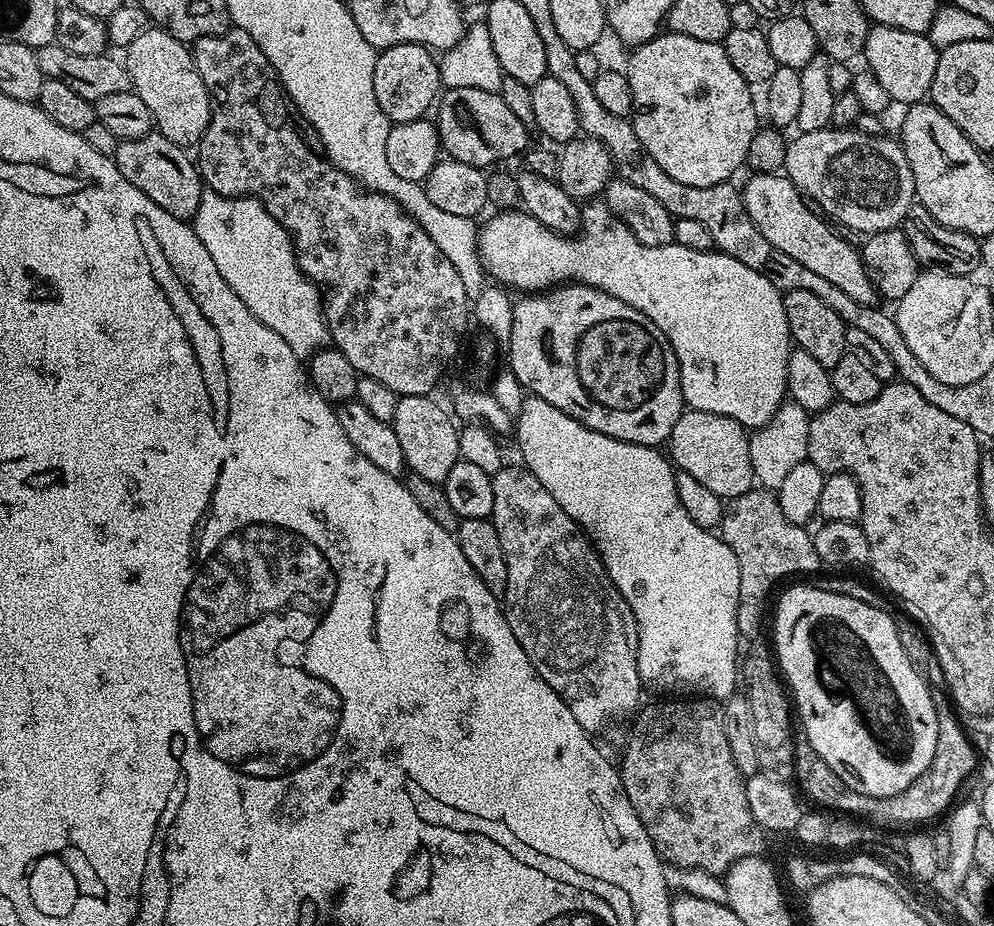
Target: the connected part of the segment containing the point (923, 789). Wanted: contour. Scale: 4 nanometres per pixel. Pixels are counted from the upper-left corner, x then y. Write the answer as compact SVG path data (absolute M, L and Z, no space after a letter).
M933 691L932 701L938 714L938 746L934 746L934 758L928 769L909 788L902 790L902 794L894 794L890 798L870 798L866 794L858 794L858 790L850 790L850 786L846 786L846 782L842 782L842 778L838 778L838 774L834 774L834 770L830 770L830 766L822 762L822 758L818 758L814 746L810 746L810 742L802 734L797 735L794 740L797 780L795 783L799 791L805 797L808 795L816 803L813 805L821 809L833 808L836 814L859 818L861 821L869 820L872 824L924 826L927 825L924 824L927 820L932 820L935 816L943 817L953 807L957 799L955 796L959 794L960 787L967 782L968 775L975 770L978 748L972 745L971 738L964 733L964 728L960 725L961 717L947 691Z

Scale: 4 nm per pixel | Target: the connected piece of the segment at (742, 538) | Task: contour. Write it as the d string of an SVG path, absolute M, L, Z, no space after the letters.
M753 490L738 498L727 501L728 509L720 520L718 535L734 550L738 558L738 610L736 611L736 630L741 637L752 638L760 628L760 619L764 616L764 603L772 592L772 587L783 576L792 576L795 572L821 571L818 550L814 550L812 532L805 525L790 522L782 514L782 506L775 495L768 490Z

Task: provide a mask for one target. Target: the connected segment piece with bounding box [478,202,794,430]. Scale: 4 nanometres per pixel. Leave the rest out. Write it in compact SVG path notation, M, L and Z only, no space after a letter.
M603 202L589 203L583 209L582 227L579 232L571 236L562 236L560 233L542 226L542 222L538 222L538 218L534 218L523 210L500 210L492 215L496 216L490 217L479 229L478 251L480 261L484 264L485 269L491 275L493 272L497 276L495 279L501 285L512 290L514 288L547 290L569 282L588 284L591 288L597 288L626 302L626 306L634 306L634 310L646 314L646 318L650 318L650 322L654 322L654 326L658 326L658 330L662 330L666 334L670 346L676 351L676 361L680 367L680 389L684 395L684 403L689 409L702 410L706 414L722 414L726 418L734 418L734 422L738 422L744 428L755 430L766 426L766 422L770 422L770 418L774 418L774 414L779 410L781 404L785 403L788 396L788 363L794 347L792 331L788 325L784 298L780 289L772 285L770 278L762 278L762 274L758 274L758 270L750 270L750 266L742 266L742 262L738 262L738 258L730 258L725 252L719 250L701 250L682 246L675 242L666 246L646 246L642 242L638 242L638 238L634 238L634 234L629 228L618 217L613 216L612 211Z

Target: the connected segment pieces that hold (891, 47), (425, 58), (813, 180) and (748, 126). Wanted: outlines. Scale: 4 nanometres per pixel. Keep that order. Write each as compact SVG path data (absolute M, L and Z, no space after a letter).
M881 24L869 27L862 53L862 60L868 63L865 64L867 71L872 72L878 82L882 82L886 94L890 94L892 101L901 106L919 104L931 93L939 57L938 49L925 33L898 30Z
M423 44L390 46L377 55L374 66L374 98L378 98L378 106L382 106L385 121L395 125L427 117L441 92L440 65L437 57Z
M829 126L813 132L800 132L796 134L796 137L788 140L783 171L793 186L807 197L825 217L831 218L837 225L845 224L850 231L864 232L863 234L890 230L903 225L904 215L908 213L910 206L916 200L914 174L910 170L910 162L906 162L904 146L899 139L892 137L891 140L890 136L888 134L883 136L862 134L856 131L855 127L833 128Z
M668 30L663 34L658 34L653 40L648 40L646 43L639 45L629 55L626 75L630 82L630 90L634 94L630 117L634 134L638 134L638 142L642 142L642 146L650 154L650 158L654 158L654 162L658 162L658 166L662 166L662 170L666 170L666 174L670 174L670 178L675 178L677 182L682 182L685 186L714 186L731 181L733 179L732 175L740 167L742 169L745 167L750 142L754 138L758 127L756 104L752 101L753 89L742 78L742 74L738 74L738 70L734 70L730 58L726 58L723 43L702 42L698 41L697 38L684 37L680 33Z

